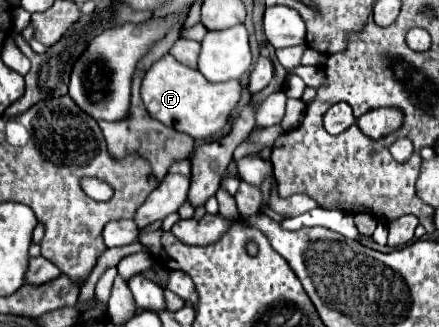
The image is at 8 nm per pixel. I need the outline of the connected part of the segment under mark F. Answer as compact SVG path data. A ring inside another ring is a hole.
M166 54L162 56L142 78L142 90L140 90L140 96L142 96L142 102L148 110L148 114L152 118L156 118L158 122L178 130L178 132L184 132L188 136L192 136L194 140L206 140L210 136L214 136L226 122L228 122L228 116L230 112L236 108L238 100L240 100L240 94L242 94L242 86L238 80L226 80L226 82L208 82L198 70L194 68L188 68L184 64L180 64L174 56Z

